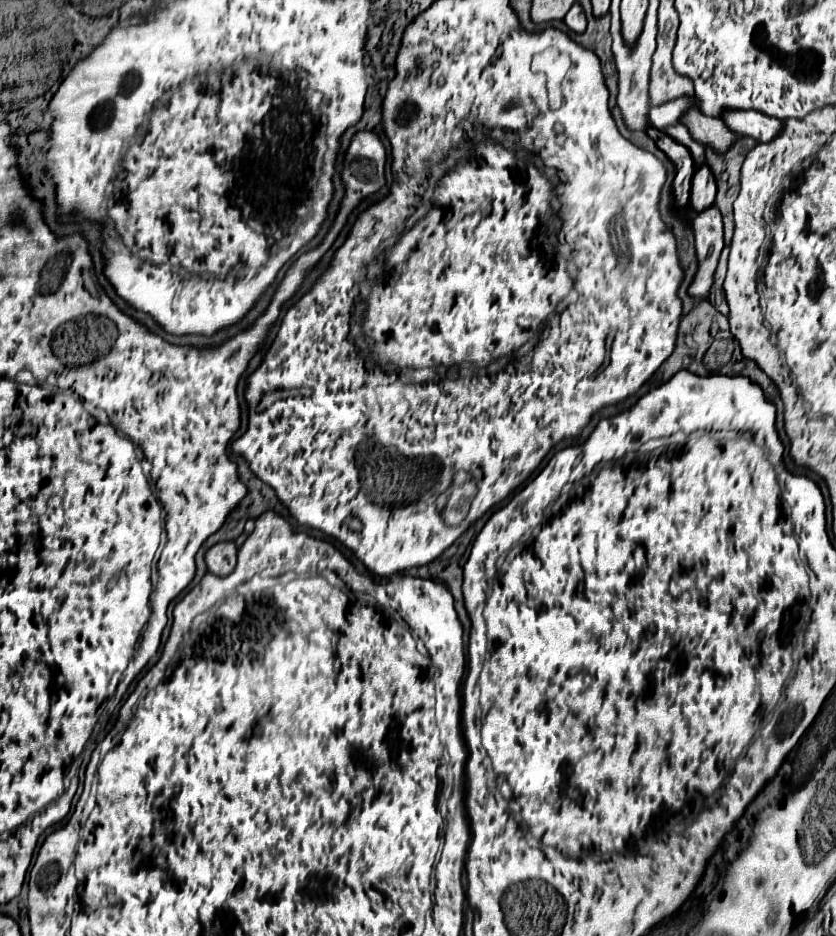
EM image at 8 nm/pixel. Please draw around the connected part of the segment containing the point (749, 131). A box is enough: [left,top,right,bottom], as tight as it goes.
[721,109,781,143]

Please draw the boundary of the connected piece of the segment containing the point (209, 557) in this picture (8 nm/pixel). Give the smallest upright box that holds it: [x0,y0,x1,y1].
[205,541,237,575]

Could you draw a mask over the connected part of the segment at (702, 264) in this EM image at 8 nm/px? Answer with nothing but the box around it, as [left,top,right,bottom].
[689,205,723,299]

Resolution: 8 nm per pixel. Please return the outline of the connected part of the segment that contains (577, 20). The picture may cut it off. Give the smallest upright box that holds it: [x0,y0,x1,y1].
[565,3,587,33]

